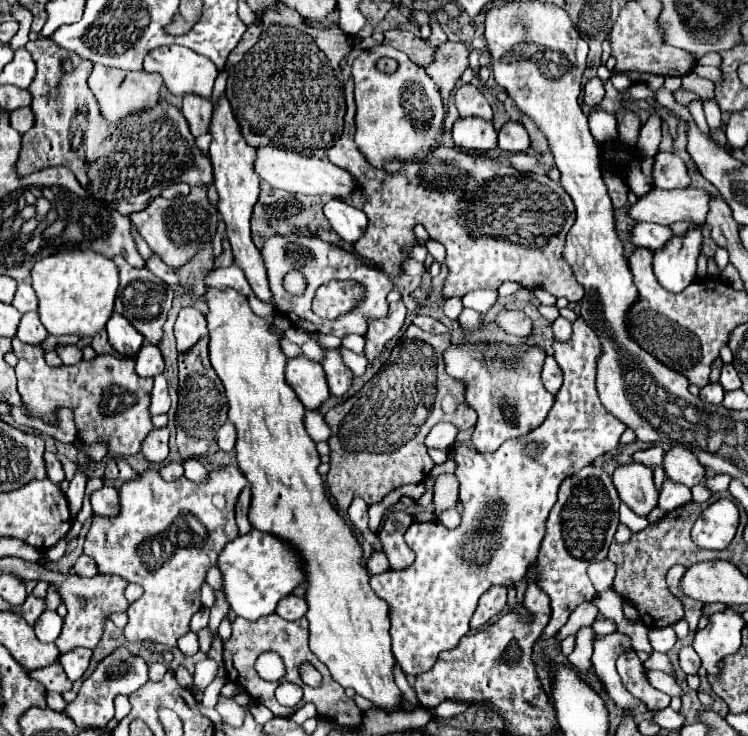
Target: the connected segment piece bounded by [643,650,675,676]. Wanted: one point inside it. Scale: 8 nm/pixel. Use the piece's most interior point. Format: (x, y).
(658, 661)

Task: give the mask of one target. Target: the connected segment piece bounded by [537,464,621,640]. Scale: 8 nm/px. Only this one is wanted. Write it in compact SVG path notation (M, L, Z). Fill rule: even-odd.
M589 464L561 482L559 500L549 514L547 532L537 554L539 586L551 598L551 620L545 626L541 640L555 636L581 602L593 600L595 588L587 576L587 566L607 558L607 550L619 526L619 502L611 476L599 466Z

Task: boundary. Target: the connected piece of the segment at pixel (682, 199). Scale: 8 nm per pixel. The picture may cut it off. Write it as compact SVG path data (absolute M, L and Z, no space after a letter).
M653 188L645 198L639 198L637 204L631 206L629 214L639 222L673 224L673 222L683 220L691 226L701 228L705 226L709 202L711 202L711 194L707 190Z

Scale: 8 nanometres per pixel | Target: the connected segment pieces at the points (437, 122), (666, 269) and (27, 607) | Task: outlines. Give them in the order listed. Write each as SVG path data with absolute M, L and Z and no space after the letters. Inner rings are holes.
M385 44L375 46L371 50L363 50L353 62L353 82L357 102L355 144L373 166L383 168L395 158L409 160L419 150L437 144L445 118L439 90L425 74L425 70L405 58L405 54ZM379 58L397 60L397 70L393 74L377 70Z
M689 230L685 238L673 236L669 246L653 254L653 272L665 290L681 292L695 280L701 240L701 232Z
M29 594L27 600L25 600L25 604L19 606L17 612L19 612L29 624L35 624L37 618L45 612L45 598L37 598L37 596Z

